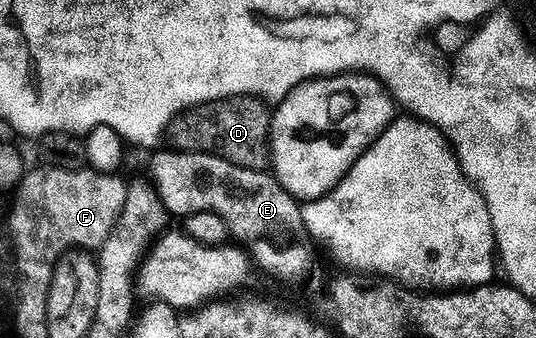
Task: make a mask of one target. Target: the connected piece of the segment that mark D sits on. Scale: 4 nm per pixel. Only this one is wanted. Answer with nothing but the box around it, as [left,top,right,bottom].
[167,96,271,170]

